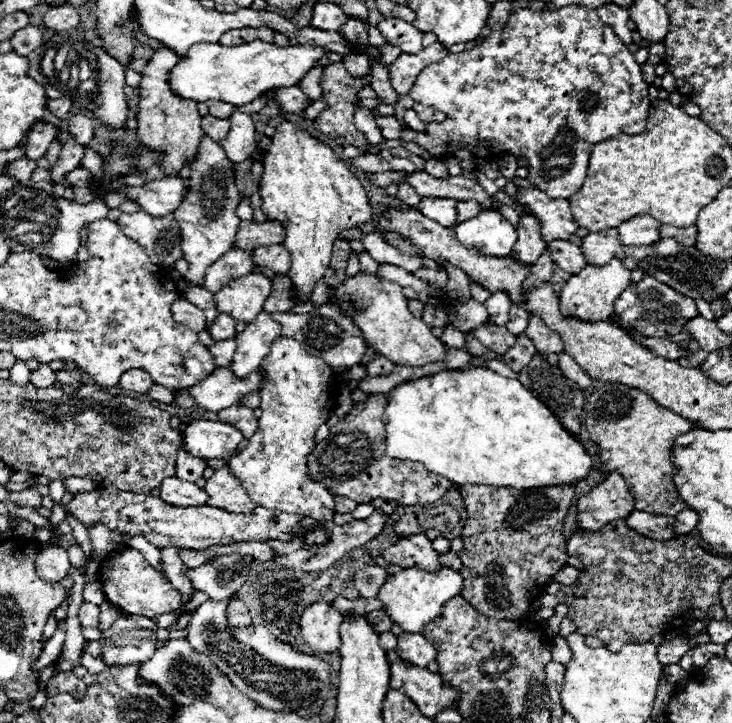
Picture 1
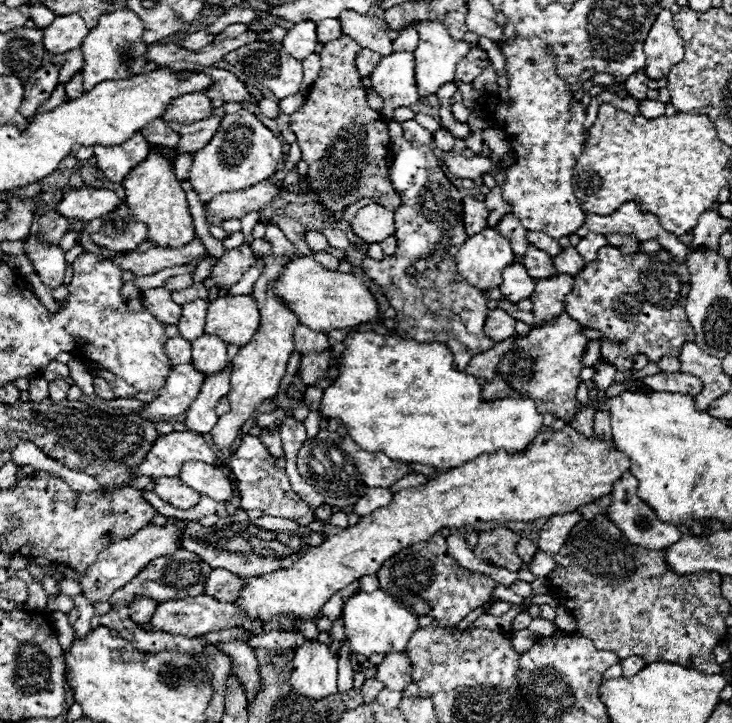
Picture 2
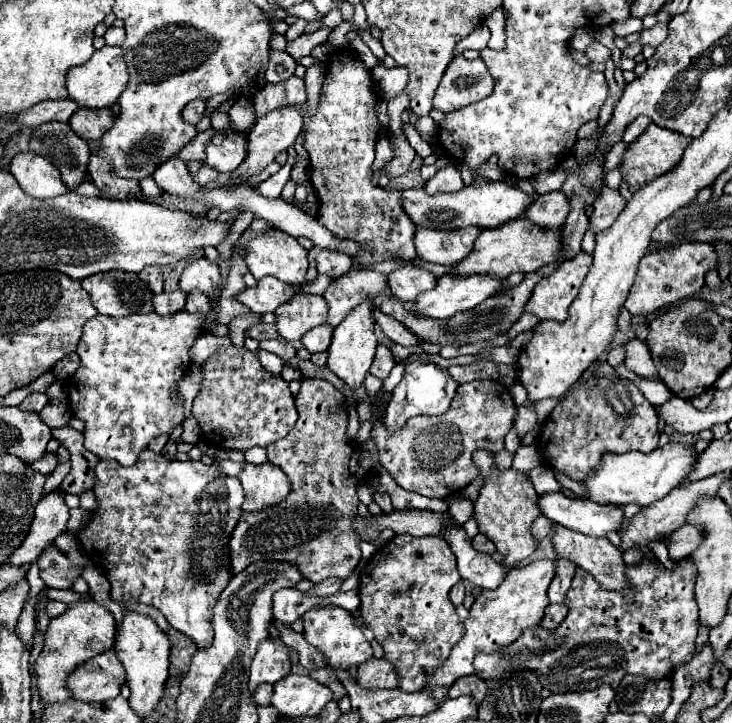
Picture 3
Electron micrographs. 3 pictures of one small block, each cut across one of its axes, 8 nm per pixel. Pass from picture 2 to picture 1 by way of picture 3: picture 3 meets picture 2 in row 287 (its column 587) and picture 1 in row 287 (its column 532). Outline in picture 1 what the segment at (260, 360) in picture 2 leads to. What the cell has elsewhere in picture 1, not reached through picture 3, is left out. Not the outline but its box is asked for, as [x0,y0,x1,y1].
[260,122,374,302]

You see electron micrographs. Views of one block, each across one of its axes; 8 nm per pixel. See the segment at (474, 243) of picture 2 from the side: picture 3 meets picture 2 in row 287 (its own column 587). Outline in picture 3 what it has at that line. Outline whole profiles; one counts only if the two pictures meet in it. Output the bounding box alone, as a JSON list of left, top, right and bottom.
[584,442,696,506]

